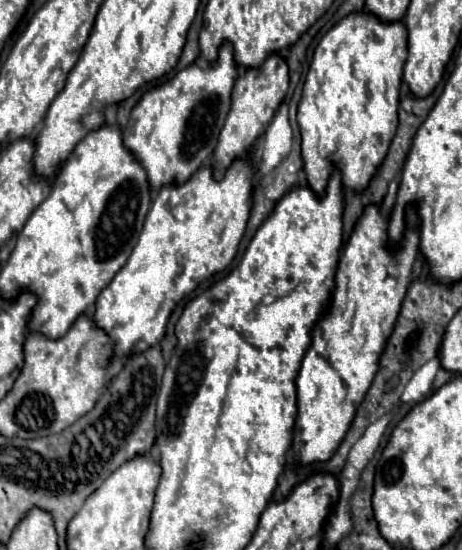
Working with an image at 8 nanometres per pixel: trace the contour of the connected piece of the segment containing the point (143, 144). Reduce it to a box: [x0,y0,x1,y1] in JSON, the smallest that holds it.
[122,42,238,188]

